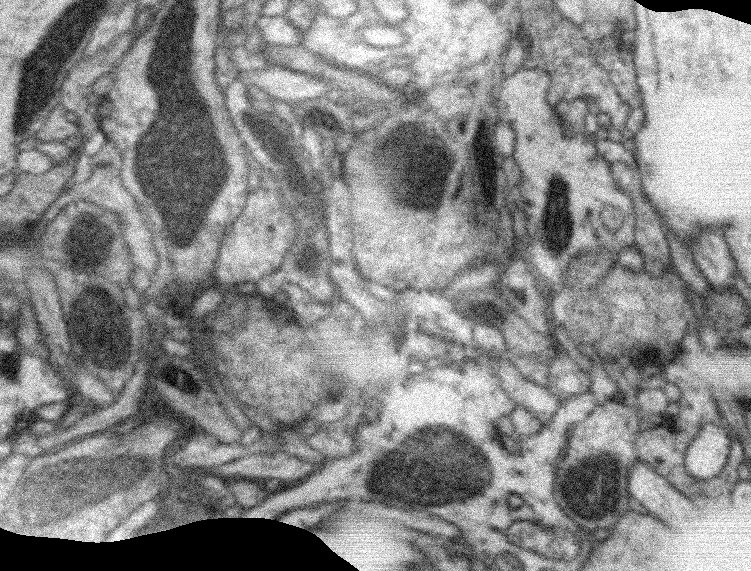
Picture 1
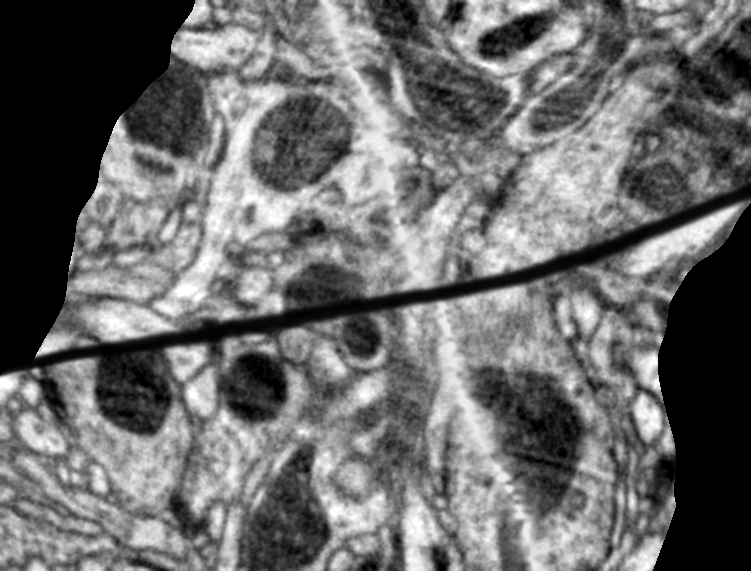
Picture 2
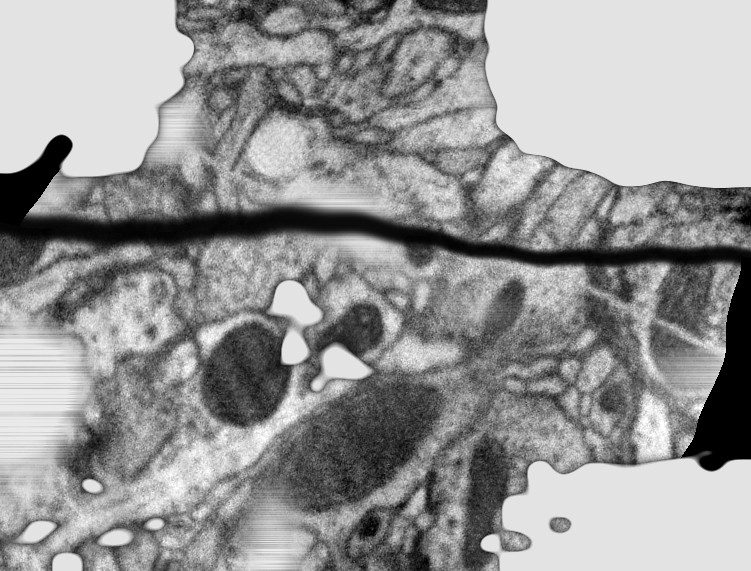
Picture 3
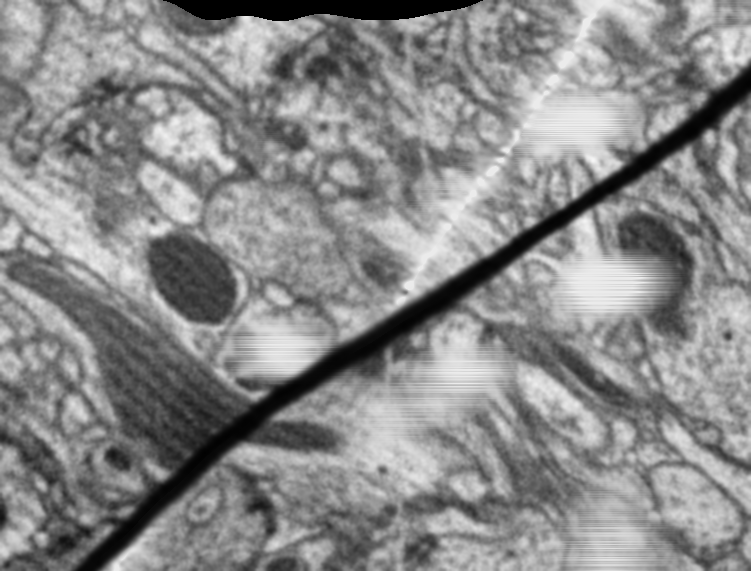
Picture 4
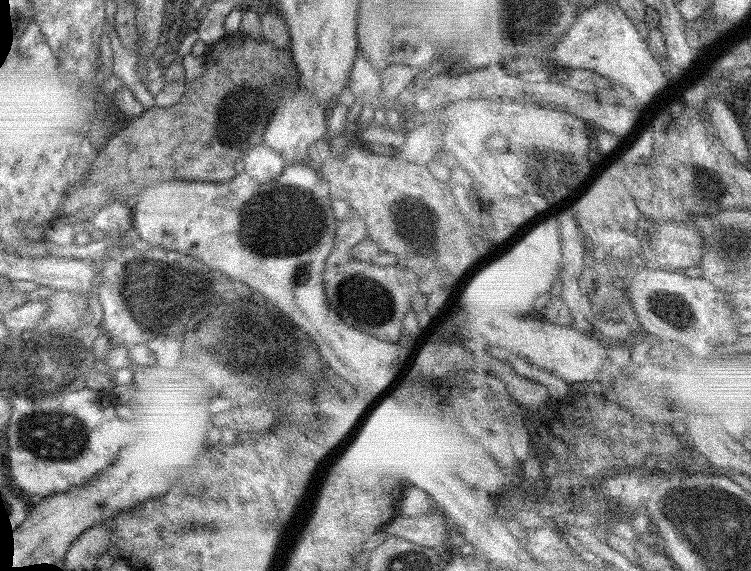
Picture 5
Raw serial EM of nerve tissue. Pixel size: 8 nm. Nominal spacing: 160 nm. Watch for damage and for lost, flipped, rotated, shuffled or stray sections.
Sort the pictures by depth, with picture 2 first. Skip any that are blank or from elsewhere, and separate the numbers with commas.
2, 5, 3, 4, 1

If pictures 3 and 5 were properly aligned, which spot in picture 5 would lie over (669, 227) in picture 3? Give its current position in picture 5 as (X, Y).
(604, 523)

